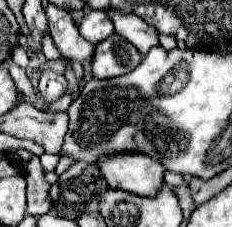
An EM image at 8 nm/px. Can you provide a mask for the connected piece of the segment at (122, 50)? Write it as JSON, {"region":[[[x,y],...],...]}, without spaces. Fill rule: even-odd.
{"region":[[[111,34],[105,42],[95,46],[91,68],[95,78],[115,78],[135,70],[141,60],[143,56],[131,42],[119,38],[119,34]]]}

